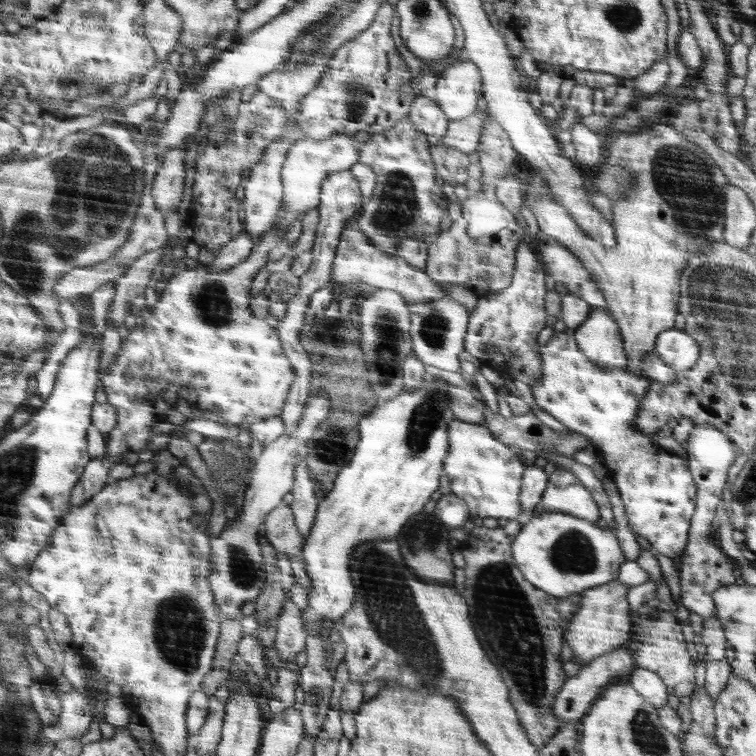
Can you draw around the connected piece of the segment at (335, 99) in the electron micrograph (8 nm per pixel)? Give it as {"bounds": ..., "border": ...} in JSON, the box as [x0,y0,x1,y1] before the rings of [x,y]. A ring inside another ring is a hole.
{"bounds":[296,2,414,140],"border":[[[388,2],[382,4],[372,24],[357,38],[344,44],[334,55],[330,62],[330,71],[324,72],[324,77],[318,82],[318,87],[304,96],[300,104],[300,112],[296,116],[298,127],[304,131],[304,138],[322,140],[334,134],[354,135],[357,132],[370,134],[386,133],[394,128],[400,118],[409,116],[410,104],[413,104],[414,93],[408,86],[410,74],[404,58],[398,54],[394,46],[394,38],[390,36],[390,20],[392,20],[392,6]]]}

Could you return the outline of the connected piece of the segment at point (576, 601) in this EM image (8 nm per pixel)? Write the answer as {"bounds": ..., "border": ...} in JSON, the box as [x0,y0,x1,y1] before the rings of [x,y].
{"bounds":[462,519,581,750],"border":[[[510,519],[490,530],[469,526],[462,552],[466,560],[464,600],[478,643],[512,691],[510,702],[520,715],[521,726],[541,750],[558,732],[561,722],[554,714],[557,694],[568,680],[560,661],[565,634],[581,608],[580,595],[556,597],[526,582],[513,559],[512,546],[524,528],[523,519]]]}

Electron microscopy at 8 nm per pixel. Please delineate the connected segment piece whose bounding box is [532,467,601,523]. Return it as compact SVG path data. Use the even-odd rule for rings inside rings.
M558 467L548 476L548 482L532 515L560 512L596 523L601 520L596 500L573 471Z

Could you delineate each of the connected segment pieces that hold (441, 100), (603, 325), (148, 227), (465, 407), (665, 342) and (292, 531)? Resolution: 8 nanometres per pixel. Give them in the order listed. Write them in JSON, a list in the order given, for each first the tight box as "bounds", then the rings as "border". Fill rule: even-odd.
[{"bounds":[434,60,483,121],"border":[[[468,60],[446,68],[434,86],[434,102],[450,121],[476,112],[478,99],[483,97],[480,69]]]},{"bounds":[574,308,629,370],"border":[[[594,308],[574,330],[574,338],[578,348],[598,367],[614,370],[629,366],[624,336],[609,310]]]},{"bounds":[116,176,170,268],"border":[[[149,176],[146,181],[146,192],[142,195],[142,206],[138,218],[134,221],[134,230],[130,233],[130,241],[122,249],[118,249],[116,258],[118,264],[126,264],[131,268],[136,261],[149,252],[162,249],[170,242],[166,229],[166,217],[158,208],[157,200],[153,195],[156,177]]]},{"bounds":[448,385,489,424],"border":[[[449,385],[448,401],[450,401],[450,409],[452,409],[456,420],[484,424],[484,412],[489,410],[488,405],[484,401],[476,399],[470,391],[455,385]]]},{"bounds":[655,330,700,371],"border":[[[665,330],[657,338],[655,350],[662,361],[677,371],[687,371],[697,364],[700,344],[684,330]]]},{"bounds":[263,504,304,560],"border":[[[281,504],[274,508],[267,515],[263,528],[265,538],[277,553],[284,553],[289,560],[291,556],[302,554],[304,540],[297,534],[290,506]]]}]

